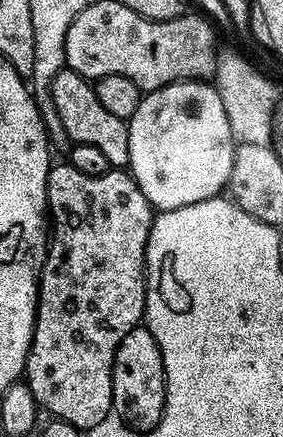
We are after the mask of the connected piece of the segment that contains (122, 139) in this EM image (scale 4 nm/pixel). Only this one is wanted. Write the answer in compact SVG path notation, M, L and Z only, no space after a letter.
M69 67L63 68L51 83L53 103L57 106L57 115L61 117L61 126L65 126L65 134L75 144L97 146L105 158L109 158L112 169L123 170L129 165L128 121L117 118L117 114L109 114L105 106L97 98L92 81L86 80Z

